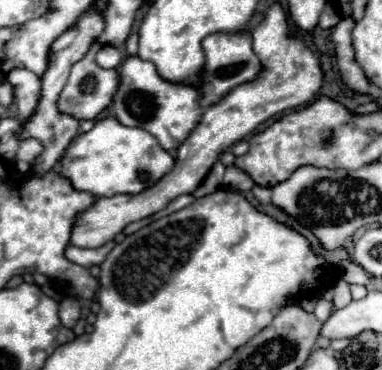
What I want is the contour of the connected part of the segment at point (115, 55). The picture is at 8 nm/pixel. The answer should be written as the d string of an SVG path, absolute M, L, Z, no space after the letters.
M103 46L97 54L97 64L101 68L117 68L123 62L123 52L115 46Z

